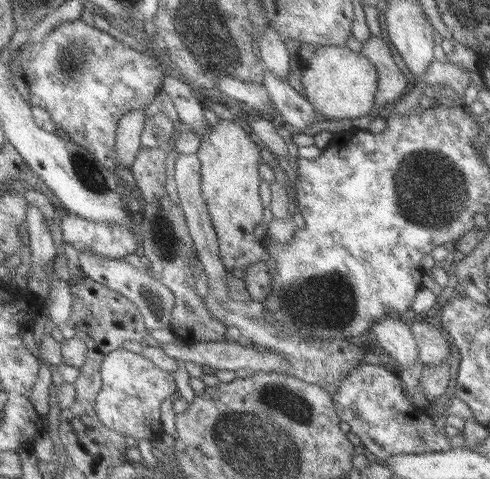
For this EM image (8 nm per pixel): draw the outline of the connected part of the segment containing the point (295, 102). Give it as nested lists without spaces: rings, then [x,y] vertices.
[[[264,70],[262,84],[267,96],[278,113],[278,122],[293,126],[297,132],[305,132],[309,124],[318,120],[309,101],[294,91],[285,80]]]

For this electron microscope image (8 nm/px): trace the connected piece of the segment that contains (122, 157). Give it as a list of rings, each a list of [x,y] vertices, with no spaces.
[[[141,107],[122,114],[116,124],[114,151],[117,160],[125,168],[129,168],[141,147],[140,134],[144,127],[144,109],[145,107]]]

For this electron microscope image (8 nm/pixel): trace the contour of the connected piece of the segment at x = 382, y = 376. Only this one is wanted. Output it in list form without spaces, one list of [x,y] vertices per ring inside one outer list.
[[[361,364],[336,386],[330,394],[335,414],[359,438],[363,448],[378,461],[396,454],[447,452],[450,449],[445,433],[436,433],[433,421],[423,409],[415,407],[405,397],[404,386],[396,371],[380,365]]]

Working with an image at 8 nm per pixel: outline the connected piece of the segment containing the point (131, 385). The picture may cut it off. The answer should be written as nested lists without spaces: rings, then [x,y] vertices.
[[[121,347],[109,352],[99,366],[100,392],[94,398],[94,411],[106,429],[114,430],[133,440],[149,440],[162,435],[159,421],[159,404],[175,395],[172,374],[165,372],[149,360],[123,350]]]

